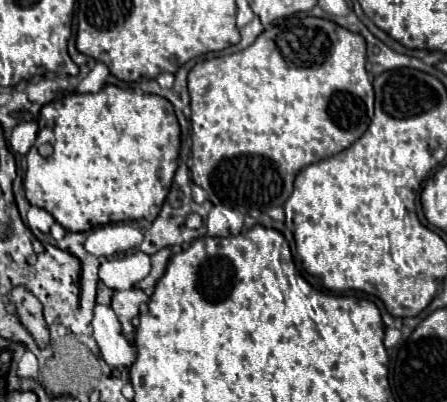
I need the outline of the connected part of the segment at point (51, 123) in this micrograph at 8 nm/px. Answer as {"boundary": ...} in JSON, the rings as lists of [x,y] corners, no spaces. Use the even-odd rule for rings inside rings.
{"boundary":[[[107,86],[99,94],[63,94],[41,110],[39,134],[35,146],[27,154],[25,194],[33,206],[47,210],[69,232],[89,232],[95,226],[139,218],[153,222],[161,202],[165,202],[171,190],[179,146],[181,130],[173,104],[167,98],[157,94],[135,94],[119,86]],[[45,142],[53,146],[49,158],[37,152]]]}

